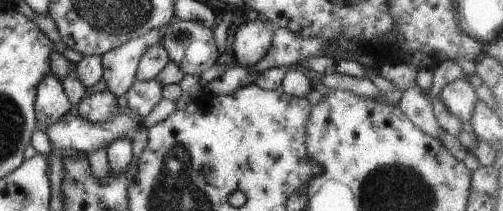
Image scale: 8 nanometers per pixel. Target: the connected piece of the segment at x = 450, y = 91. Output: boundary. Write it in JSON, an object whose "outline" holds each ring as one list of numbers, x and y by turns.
{"outline":[[468,77,455,79,443,87,439,99,447,111,459,121,462,123,470,121,475,111,475,103,478,101,476,81]]}

